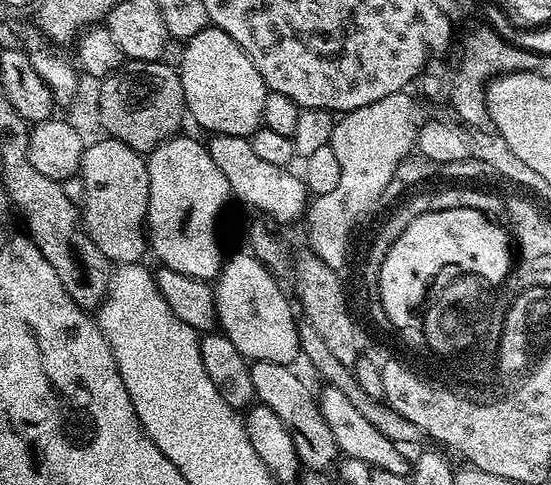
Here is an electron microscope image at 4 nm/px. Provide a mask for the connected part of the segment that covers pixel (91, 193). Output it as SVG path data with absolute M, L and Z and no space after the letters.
M106 136L103 141L84 148L77 175L85 183L81 220L84 229L87 230L87 238L95 244L97 251L101 251L101 255L105 255L105 259L111 262L112 266L140 264L144 260L143 252L146 254L149 249L149 241L145 236L149 207L149 171L144 154Z

